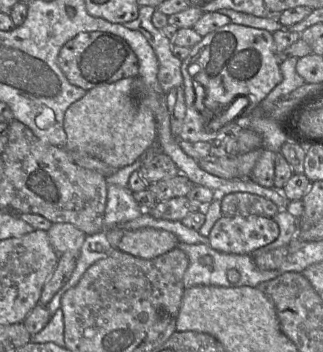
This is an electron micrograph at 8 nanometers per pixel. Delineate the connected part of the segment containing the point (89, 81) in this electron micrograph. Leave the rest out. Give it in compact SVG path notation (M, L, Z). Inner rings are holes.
M99 31L81 32L69 40L59 52L58 64L71 84L87 91L139 76L138 58L129 44L119 36Z

